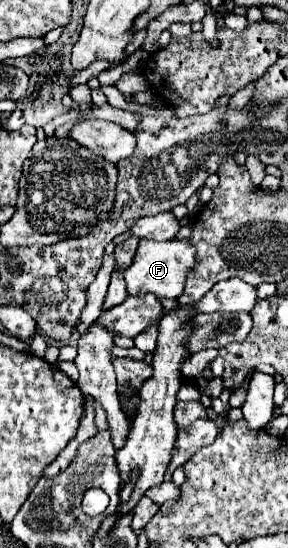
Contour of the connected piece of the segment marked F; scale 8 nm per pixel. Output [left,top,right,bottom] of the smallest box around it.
[125,239,195,299]

